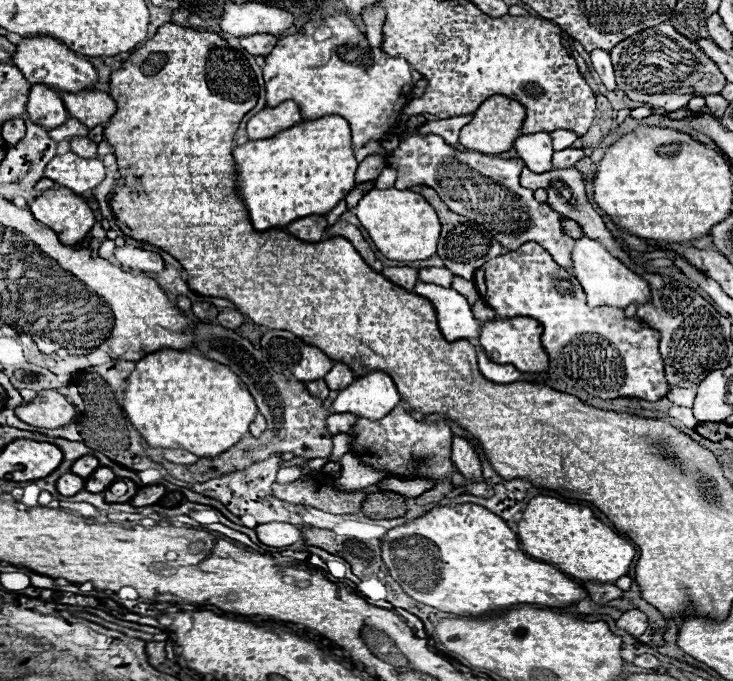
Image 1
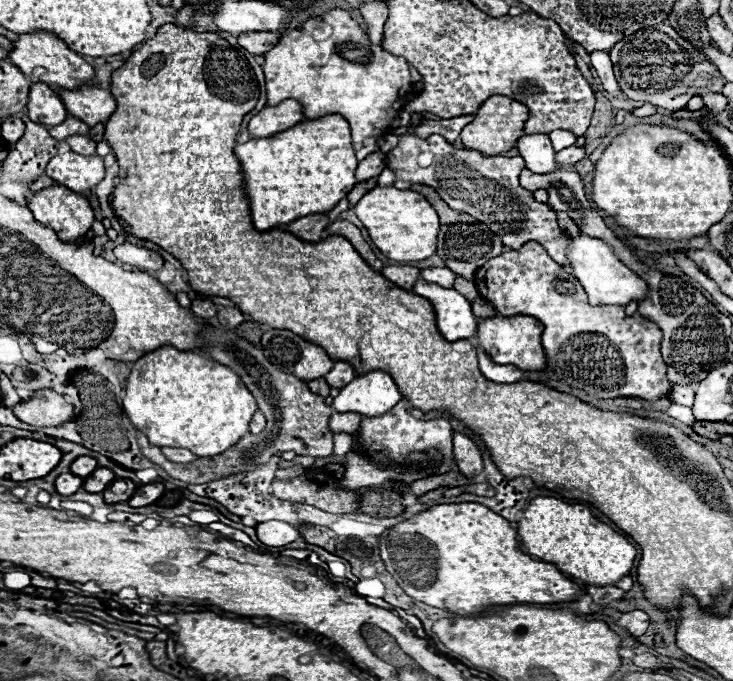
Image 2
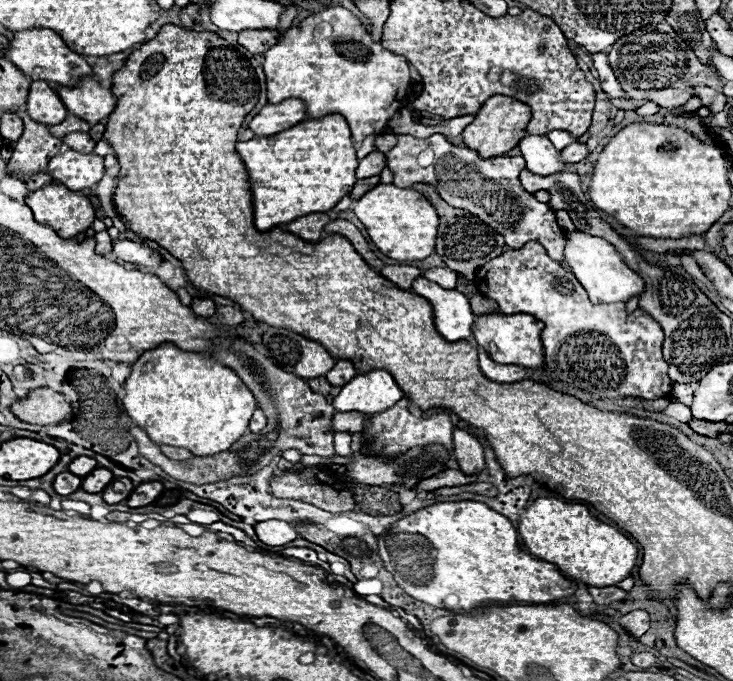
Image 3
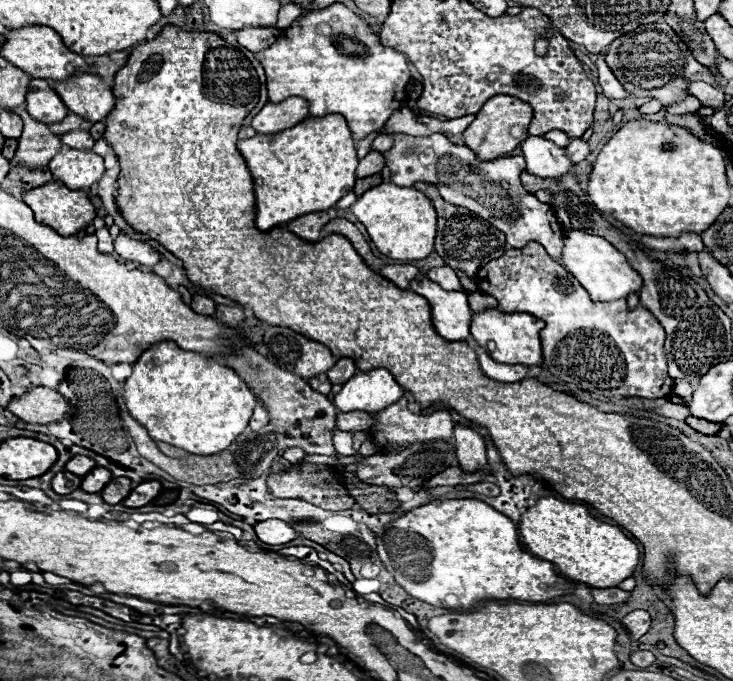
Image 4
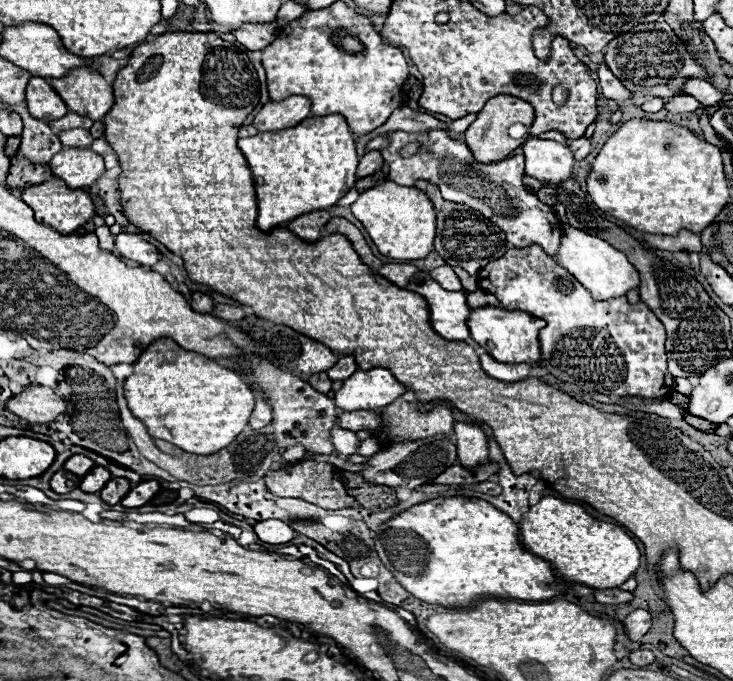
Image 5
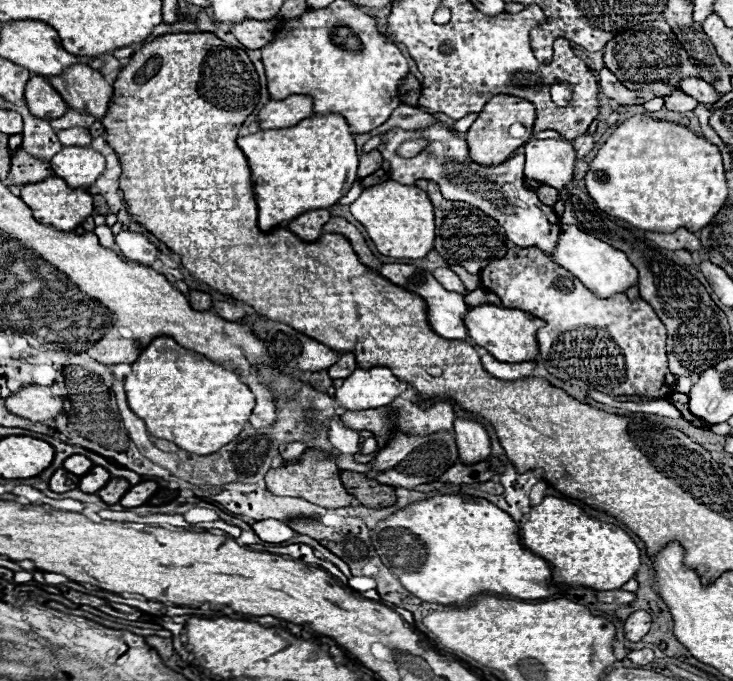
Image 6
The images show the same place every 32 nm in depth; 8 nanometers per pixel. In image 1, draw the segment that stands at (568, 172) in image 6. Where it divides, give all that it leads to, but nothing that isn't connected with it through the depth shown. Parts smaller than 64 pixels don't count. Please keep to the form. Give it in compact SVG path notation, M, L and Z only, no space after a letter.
M540 132L540 134L522 134L516 138L514 148L518 150L518 156L524 160L524 164L536 172L550 172L554 170L552 166L552 138L548 132Z

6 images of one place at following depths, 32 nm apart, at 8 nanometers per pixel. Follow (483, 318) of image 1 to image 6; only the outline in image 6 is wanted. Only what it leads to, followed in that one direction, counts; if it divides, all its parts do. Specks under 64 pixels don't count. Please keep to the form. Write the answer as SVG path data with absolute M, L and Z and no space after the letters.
M476 288L472 292L468 292L466 296L466 304L468 306L480 306L480 304L494 304L494 306L500 306L500 298L484 288Z

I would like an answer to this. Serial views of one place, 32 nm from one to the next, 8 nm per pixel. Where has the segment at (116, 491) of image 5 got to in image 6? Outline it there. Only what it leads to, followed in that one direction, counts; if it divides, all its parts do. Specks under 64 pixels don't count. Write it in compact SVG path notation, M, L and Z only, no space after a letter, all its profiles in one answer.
M110 478L110 482L98 490L98 496L106 502L106 504L118 504L118 500L128 492L130 484L124 478Z

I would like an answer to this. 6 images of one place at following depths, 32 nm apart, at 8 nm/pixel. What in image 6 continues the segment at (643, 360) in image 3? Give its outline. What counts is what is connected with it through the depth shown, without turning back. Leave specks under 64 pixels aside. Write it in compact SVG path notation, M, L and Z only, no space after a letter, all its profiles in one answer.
M518 246L510 248L502 260L494 260L482 268L480 284L486 290L496 292L502 306L520 308L546 322L546 326L536 332L538 362L542 362L556 378L580 386L582 390L598 390L610 396L640 394L650 398L666 398L670 392L674 392L676 376L668 370L666 328L646 300L638 298L630 302L626 294L596 298L576 276L562 266L556 266L556 262L552 262L552 258L542 250Z

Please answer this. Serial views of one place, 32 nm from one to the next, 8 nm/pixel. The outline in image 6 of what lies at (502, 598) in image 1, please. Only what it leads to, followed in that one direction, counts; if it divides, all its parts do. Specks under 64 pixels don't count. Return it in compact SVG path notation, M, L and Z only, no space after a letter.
M444 494L444 496L434 496L434 498L422 498L418 502L408 504L406 508L390 514L388 518L380 520L374 528L372 528L372 546L376 548L378 556L382 558L382 562L392 570L392 574L398 576L398 580L404 584L404 588L408 592L412 592L414 596L418 596L424 602L436 602L436 604L466 604L472 596L478 594L506 594L506 596L514 596L514 598L522 598L522 600L538 600L538 598L548 598L556 592L560 592L558 586L552 584L552 574L550 574L550 566L546 560L542 560L540 556L528 552L518 536L518 524L512 522L512 516L506 514L504 510L500 510L498 506L494 506L492 502L484 500L484 498L476 498L476 496L468 496L468 494Z

